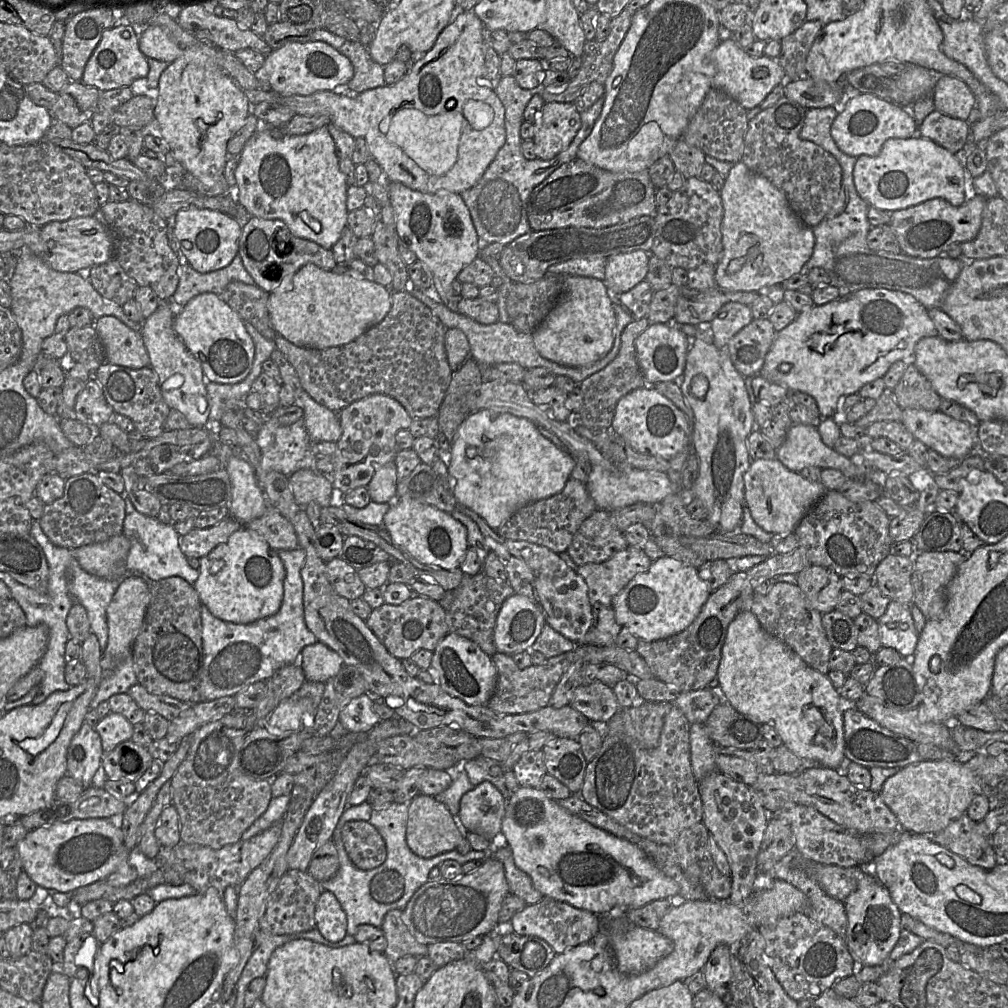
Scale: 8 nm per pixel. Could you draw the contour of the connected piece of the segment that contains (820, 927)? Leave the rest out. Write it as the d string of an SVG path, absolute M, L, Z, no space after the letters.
M805 913L783 917L773 926L755 931L765 940L765 955L775 978L787 995L797 1002L815 999L838 980L854 975L858 967L844 938Z

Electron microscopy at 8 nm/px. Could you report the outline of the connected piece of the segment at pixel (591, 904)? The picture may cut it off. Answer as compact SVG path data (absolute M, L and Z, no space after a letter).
M519 786L506 799L501 834L512 851L515 865L531 878L544 897L566 902L600 917L613 916L623 909L642 907L655 900L678 899L677 882L665 875L637 845L573 815L539 788Z

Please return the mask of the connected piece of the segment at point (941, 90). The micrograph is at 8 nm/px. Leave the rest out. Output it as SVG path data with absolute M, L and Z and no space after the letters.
M949 75L939 77L931 97L936 111L960 120L967 120L975 105L970 88L962 80Z

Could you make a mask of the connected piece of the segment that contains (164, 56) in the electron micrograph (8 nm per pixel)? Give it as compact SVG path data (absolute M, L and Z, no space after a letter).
M149 25L139 38L139 49L146 58L172 63L183 53L162 27Z

